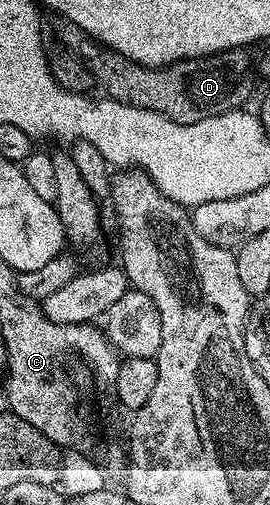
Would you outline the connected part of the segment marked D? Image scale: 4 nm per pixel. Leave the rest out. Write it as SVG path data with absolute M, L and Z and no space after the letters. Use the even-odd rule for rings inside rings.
M61 17L55 20L54 31L58 34L57 42L66 50L71 51L73 55L78 56L92 73L95 84L99 88L103 87L106 90L103 92L118 103L132 105L136 109L148 109L152 113L160 113L177 123L195 123L241 108L245 104L242 102L250 95L250 79L246 74L252 71L252 59L250 63L245 50L222 51L218 55L208 55L205 59L182 59L178 63L171 63L169 67L145 67L116 53L111 47L102 46L87 31L80 29L80 25Z

